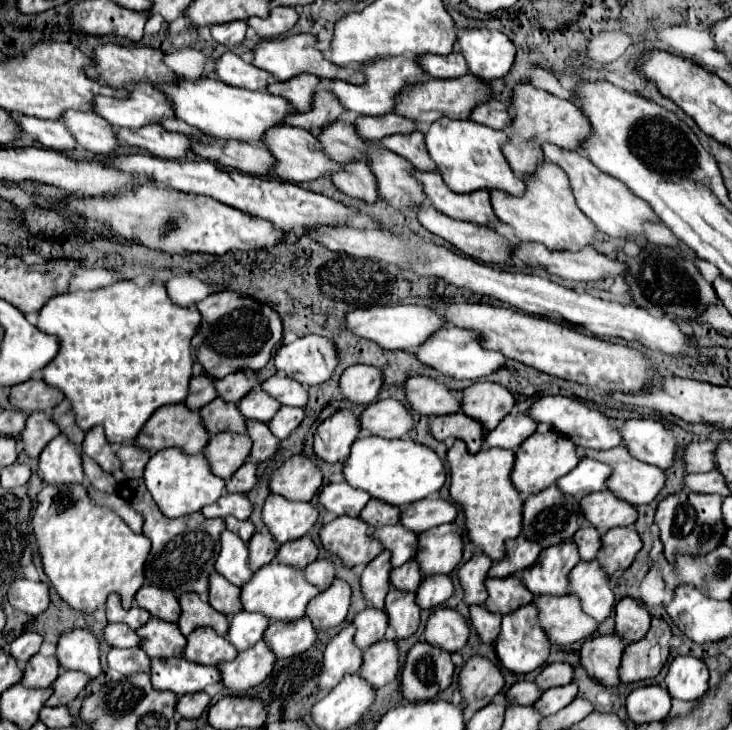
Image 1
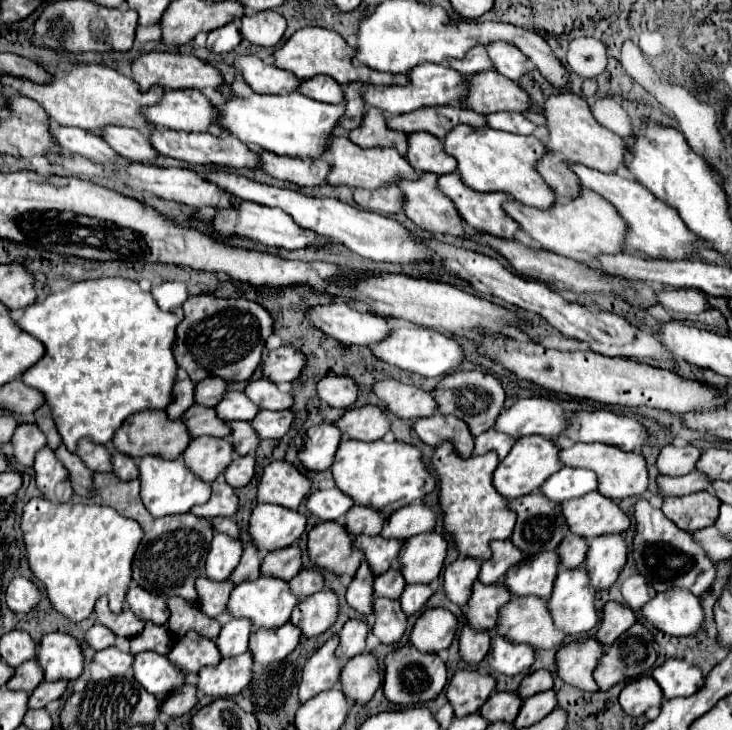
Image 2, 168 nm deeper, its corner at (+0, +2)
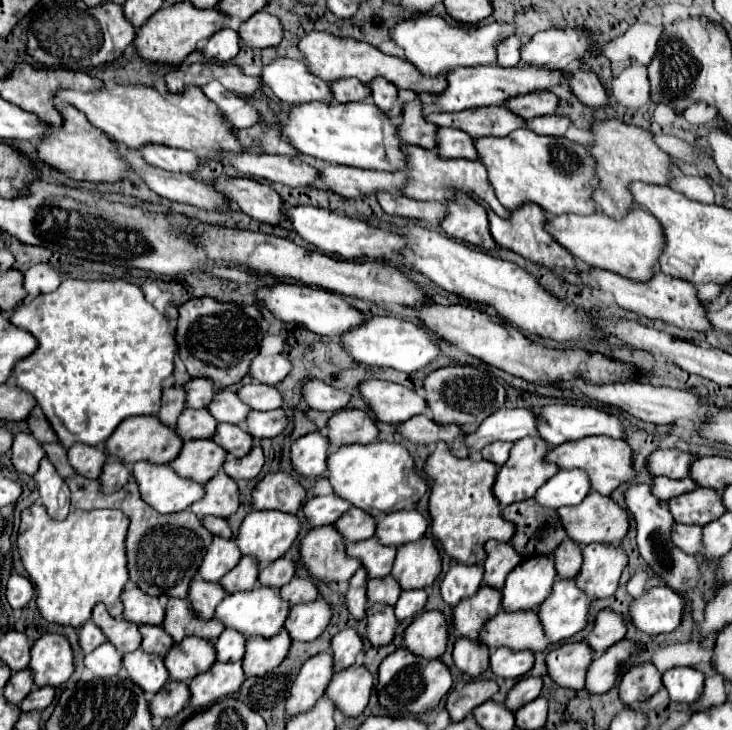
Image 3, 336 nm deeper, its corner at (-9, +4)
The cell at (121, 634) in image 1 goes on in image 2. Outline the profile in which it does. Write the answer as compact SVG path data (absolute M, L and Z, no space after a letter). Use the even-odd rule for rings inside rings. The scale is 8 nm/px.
M91 626L87 630L87 642L91 648L95 650L103 650L103 648L109 648L109 646L115 646L115 634L111 634L111 630L107 630L105 626Z

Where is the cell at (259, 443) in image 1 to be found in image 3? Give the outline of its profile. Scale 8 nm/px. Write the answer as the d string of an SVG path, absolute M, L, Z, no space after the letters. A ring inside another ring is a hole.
M218 424L216 436L212 436L216 444L220 444L226 452L230 452L234 458L242 458L252 450L252 436L242 428L234 424Z

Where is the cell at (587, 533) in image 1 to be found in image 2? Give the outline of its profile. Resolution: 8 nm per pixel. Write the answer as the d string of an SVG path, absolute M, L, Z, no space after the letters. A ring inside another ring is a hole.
M569 532L567 538L563 538L563 542L559 544L561 564L565 568L579 568L587 558L587 550L589 550L587 540Z

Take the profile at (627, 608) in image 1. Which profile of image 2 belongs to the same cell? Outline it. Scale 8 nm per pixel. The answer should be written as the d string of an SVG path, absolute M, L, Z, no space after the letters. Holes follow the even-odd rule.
M607 602L603 606L603 620L597 632L597 640L607 650L625 630L629 630L637 622L635 612L619 602Z

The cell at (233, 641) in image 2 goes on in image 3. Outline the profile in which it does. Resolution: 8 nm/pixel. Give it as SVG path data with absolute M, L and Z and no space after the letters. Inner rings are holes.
M226 628L214 644L216 662L238 662L238 660L242 660L244 642L246 642L246 638L240 632Z

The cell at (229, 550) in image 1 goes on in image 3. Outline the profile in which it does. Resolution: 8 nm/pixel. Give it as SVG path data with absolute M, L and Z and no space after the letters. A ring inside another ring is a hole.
M214 536L208 552L204 554L204 562L200 562L200 578L206 582L218 582L226 572L230 572L238 560L242 558L236 542Z

